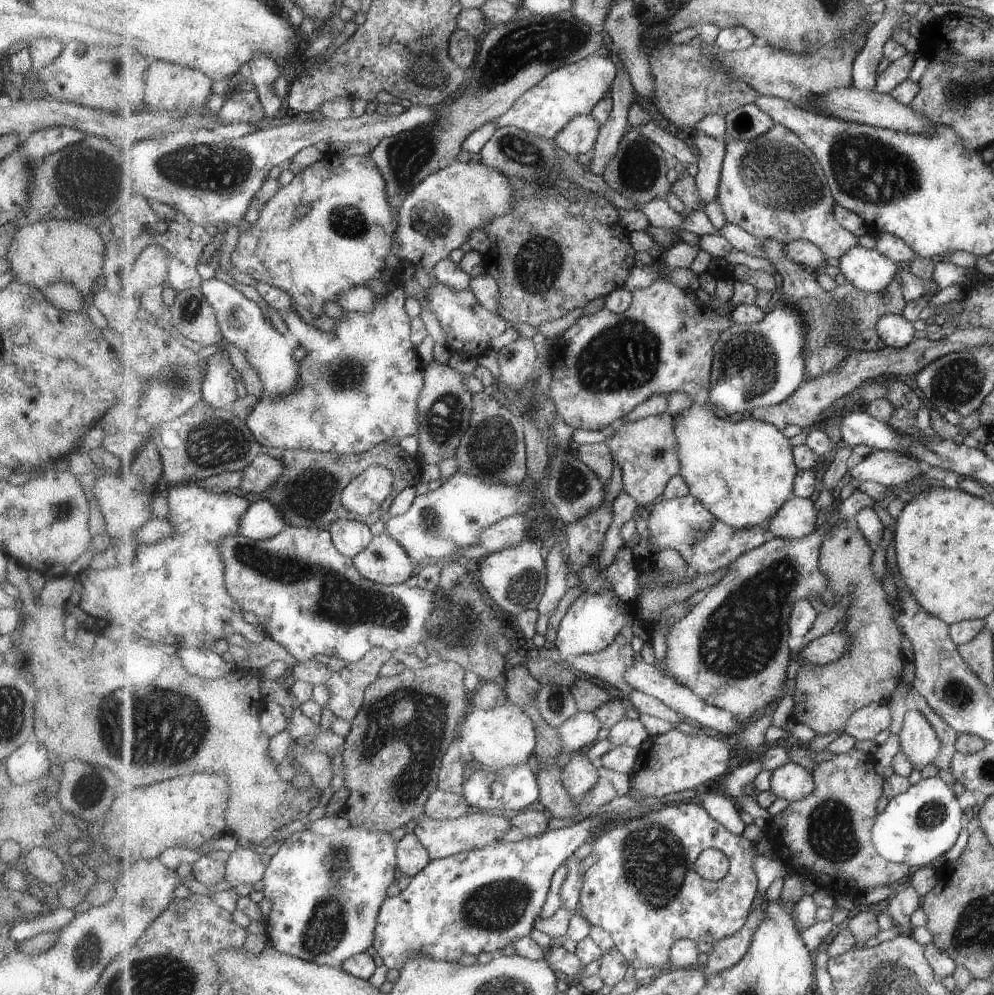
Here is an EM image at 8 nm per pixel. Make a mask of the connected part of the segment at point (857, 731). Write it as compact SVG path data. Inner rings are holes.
M869 704L849 719L845 733L855 740L871 740L891 726L891 710L887 704Z

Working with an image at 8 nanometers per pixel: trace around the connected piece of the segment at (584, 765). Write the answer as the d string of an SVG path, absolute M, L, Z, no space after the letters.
M585 751L573 755L572 760L563 770L565 789L577 801L598 784L599 774L597 774L596 764L587 758Z

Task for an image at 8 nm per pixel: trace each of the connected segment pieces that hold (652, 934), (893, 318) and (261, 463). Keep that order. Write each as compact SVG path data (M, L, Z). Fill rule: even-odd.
M679 802L674 803L672 806L664 805L662 807L654 808L652 812L647 810L634 811L630 816L625 817L625 822L621 824L607 825L602 832L599 832L597 838L593 838L594 843L591 851L595 853L597 862L593 864L584 872L584 882L581 888L580 897L580 909L577 911L581 914L592 926L600 927L610 934L615 948L617 948L625 959L634 969L639 968L670 968L671 964L671 951L674 944L683 938L691 938L695 942L714 943L723 940L723 938L729 938L729 936L735 936L739 930L743 930L743 926L747 924L747 915L751 906L753 906L755 899L757 898L757 892L759 892L759 884L757 884L757 872L755 872L755 843L751 842L742 834L729 832L723 824L718 820L715 820L711 816L710 812L707 812L706 808L703 808L701 803L697 802ZM717 849L725 853L725 856L730 860L729 874L720 881L711 881L703 878L697 874L695 870L695 863L697 859L705 850Z
M889 313L878 322L878 333L889 347L905 348L915 338L915 322L906 320L902 315Z
M267 454L258 455L254 462L241 471L240 489L245 493L267 492L267 490L283 475L284 463Z

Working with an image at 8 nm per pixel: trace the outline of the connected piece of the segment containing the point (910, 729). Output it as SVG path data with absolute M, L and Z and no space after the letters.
M919 708L904 715L899 740L900 751L909 758L913 770L919 770L921 774L932 768L941 754L942 742L937 731Z

